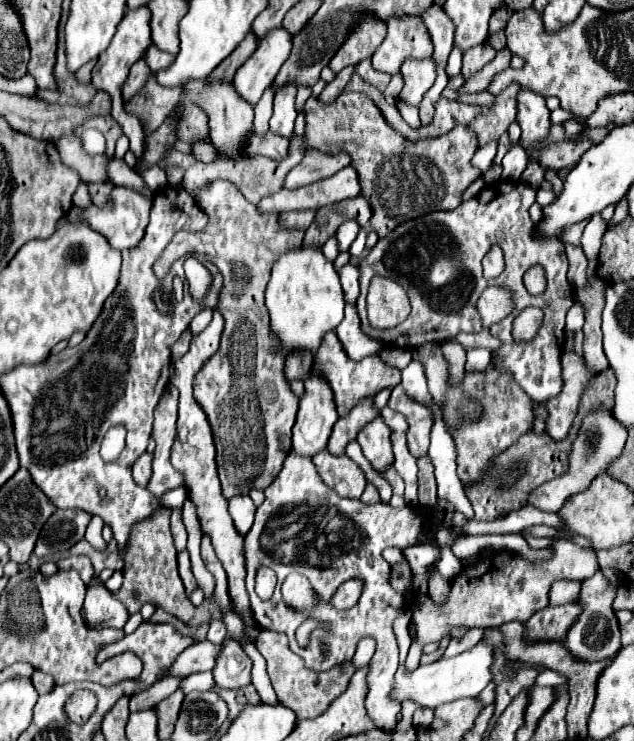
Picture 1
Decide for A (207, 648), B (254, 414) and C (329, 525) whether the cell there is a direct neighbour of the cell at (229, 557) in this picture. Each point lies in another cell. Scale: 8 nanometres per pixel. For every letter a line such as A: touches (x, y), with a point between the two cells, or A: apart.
A: apart
B: touches (212, 437)
C: touches (245, 572)

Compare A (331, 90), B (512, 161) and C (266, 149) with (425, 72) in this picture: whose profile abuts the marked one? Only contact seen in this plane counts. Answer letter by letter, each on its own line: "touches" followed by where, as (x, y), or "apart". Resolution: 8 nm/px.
A: apart
B: apart
C: apart

